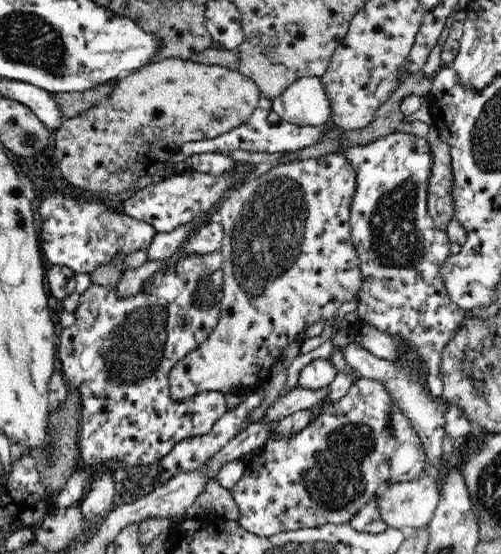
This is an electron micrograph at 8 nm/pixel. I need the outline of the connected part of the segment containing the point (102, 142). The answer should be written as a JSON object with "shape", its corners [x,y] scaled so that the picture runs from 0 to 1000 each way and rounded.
{"shape":[[[337,105],[275,121],[228,150],[222,171],[202,190],[132,215],[108,236],[108,282],[118,312],[142,338],[222,350],[259,343],[281,319],[305,319],[305,330],[319,329],[331,321],[325,309],[339,298],[335,287],[345,276],[351,292],[351,274],[361,262],[375,255],[425,251],[493,222],[497,209],[517,193],[517,171],[517,155],[499,139],[439,117]]]}

